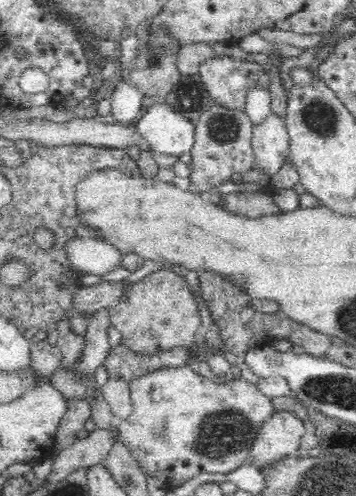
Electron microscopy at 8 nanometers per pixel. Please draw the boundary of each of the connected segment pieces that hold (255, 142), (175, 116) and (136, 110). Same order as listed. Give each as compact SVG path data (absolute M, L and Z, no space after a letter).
M270 113L260 124L253 124L251 145L255 167L274 181L274 175L286 165L284 160L291 156L285 121Z
M165 98L155 100L156 104L147 108L135 127L156 153L185 156L195 141L195 123L178 114Z
M124 78L116 85L112 96L112 108L109 120L118 123L134 123L142 110L144 93Z

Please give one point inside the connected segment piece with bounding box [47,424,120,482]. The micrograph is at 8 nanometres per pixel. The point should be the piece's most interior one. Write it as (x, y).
(84, 453)

